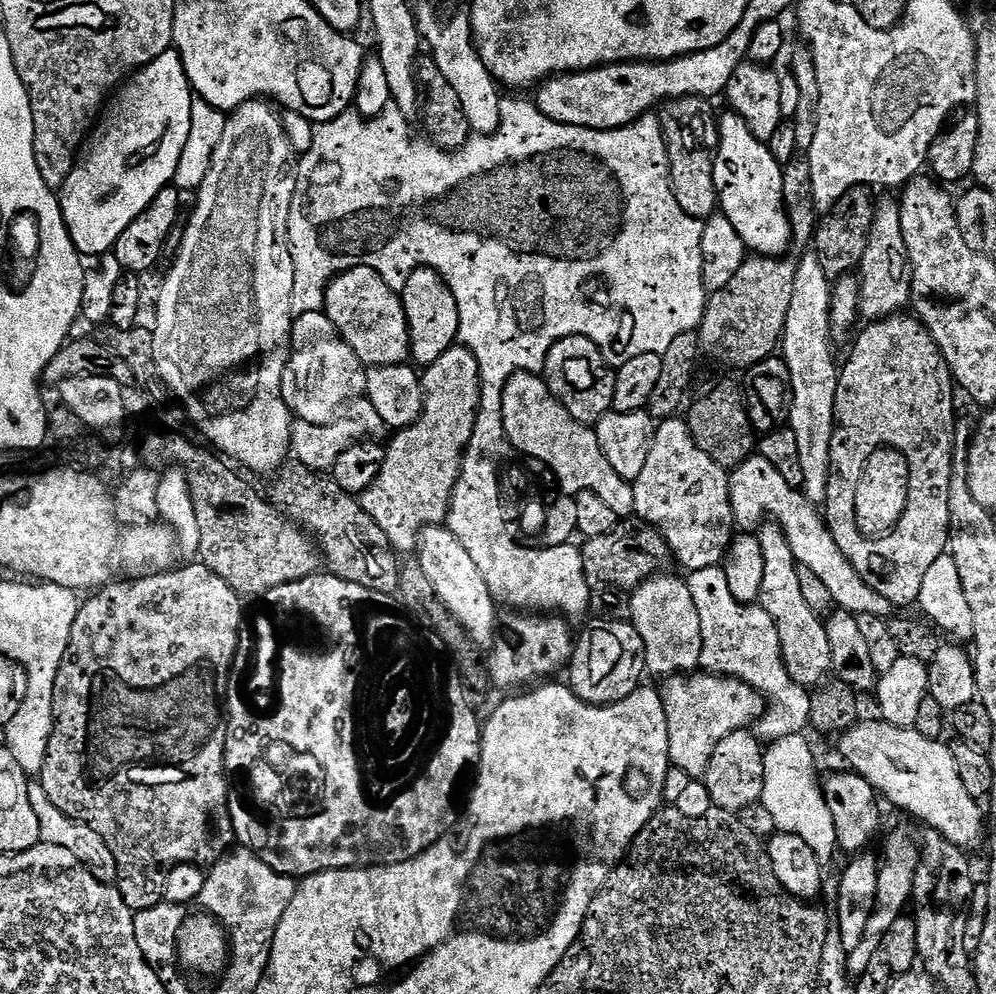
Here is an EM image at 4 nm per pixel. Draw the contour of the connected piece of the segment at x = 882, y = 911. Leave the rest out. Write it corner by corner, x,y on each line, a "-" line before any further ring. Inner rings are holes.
896,832
889,838
888,845
884,848
884,860
882,856
879,861
878,894
870,922
866,924
866,934
862,936
858,950
848,954
848,970
853,977
858,978
866,970
866,966
870,966
870,958
874,958
874,950
878,950
878,942
882,942
886,930
890,930
890,926
894,926
894,922
905,915
907,908
904,907
909,907
914,890
914,874
920,865
920,849
921,845
917,841
915,844
904,832

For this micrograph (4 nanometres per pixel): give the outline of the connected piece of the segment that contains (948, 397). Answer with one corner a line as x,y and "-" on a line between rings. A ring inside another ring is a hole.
897,314
888,317
886,320
869,323
864,327
868,328
862,329
863,327
861,327
859,329
859,332
861,331
860,337
857,338
856,345
853,346
852,353
848,356
848,361
845,364
843,361
840,368
840,381
838,382
836,409
834,410
836,425
834,426
834,434
830,442
830,478
828,479
828,486
826,488
826,498
822,505
822,515
825,524
827,524
830,530
830,534
834,538
834,542
838,546
838,550
842,550
842,554
846,554
850,566
854,566
854,570
860,575
862,582
866,582
866,586
870,586
878,594
882,594
882,598
886,598
893,606
900,606
900,604
915,605
919,601
922,581
926,579
926,574
930,571
931,564
938,562
938,558
945,555
950,548
950,537
952,534
950,482
952,481
952,457
956,450
956,430
958,427
958,419
956,420
956,396
958,397
958,392
954,387
952,371
942,354
942,350
938,346
938,342
934,342
934,338
930,334
928,327
915,315
-
880,448
893,448
896,451
900,451
909,460
909,502
905,513
902,514
901,521
898,522
892,533
880,539
868,539
859,532
858,522
855,521
855,498
857,497
859,480
866,470
867,460

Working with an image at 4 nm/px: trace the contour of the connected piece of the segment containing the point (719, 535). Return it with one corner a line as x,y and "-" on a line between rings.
683,419
659,421
650,446
650,454
646,457
646,467
632,484
635,515
645,525
664,535
664,541
672,551
675,563
680,563
688,572
717,567
732,545
736,523
730,504
729,479
729,469
718,466
718,462
714,462
714,458
710,458
710,454
706,454
706,450
702,450
698,442
694,442

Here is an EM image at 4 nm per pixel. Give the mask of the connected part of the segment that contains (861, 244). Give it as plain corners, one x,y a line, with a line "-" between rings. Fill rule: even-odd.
868,186
851,188
845,196
823,213
816,225
814,237
814,254
820,259
822,270
830,281
841,280
843,276
855,273
866,254
870,230
876,213
876,200
873,189

